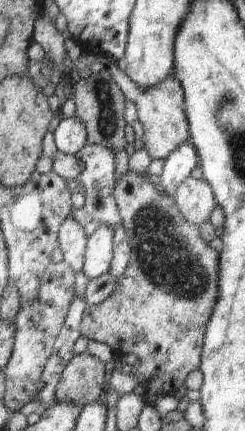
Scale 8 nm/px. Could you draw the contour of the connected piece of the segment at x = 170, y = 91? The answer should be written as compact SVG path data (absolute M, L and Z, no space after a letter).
M113 63L108 69L126 100L131 100L136 104L138 120L144 126L144 135L142 137L144 148L147 149L153 159L163 158L165 160L169 153L175 147L178 147L178 144L189 140L191 132L184 109L185 95L181 83L173 75L164 78L155 86L140 87L125 74L121 64Z

